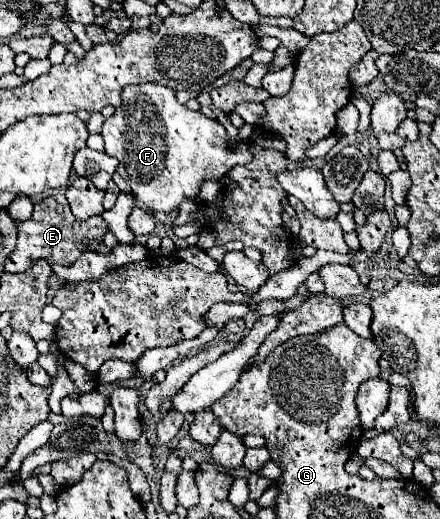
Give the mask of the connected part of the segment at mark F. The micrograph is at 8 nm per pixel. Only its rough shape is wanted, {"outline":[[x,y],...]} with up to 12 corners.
{"outline":[[130,86],[102,126],[136,206],[176,212],[248,164],[248,142]]}

